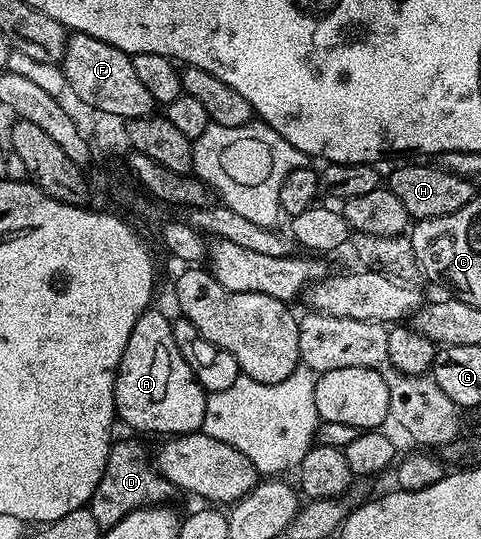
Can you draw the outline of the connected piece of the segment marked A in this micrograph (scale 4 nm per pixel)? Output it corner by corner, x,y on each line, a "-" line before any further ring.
152,307
137,319
137,327
133,327
133,335
129,335
129,343
125,343
125,355
121,355
121,363
115,370
115,412
120,422
124,421
131,429
136,429
139,433
167,433
163,435
182,435
185,433
198,433
203,428
205,419
205,403
207,402
207,390
201,387
201,383
193,375
189,363
185,363
185,355
177,351
177,339
173,339
173,321
169,316
158,313
158,308

